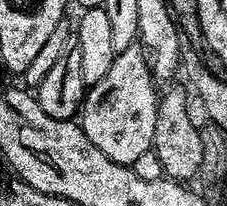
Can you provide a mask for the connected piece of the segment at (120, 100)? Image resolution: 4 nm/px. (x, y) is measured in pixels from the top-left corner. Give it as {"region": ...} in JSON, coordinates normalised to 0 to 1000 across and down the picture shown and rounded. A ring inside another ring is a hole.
{"region":[[[608,209],[507,257],[476,364],[383,427],[352,534],[352,602],[370,655],[388,655],[396,689],[441,714],[476,772],[586,811],[617,752],[670,723],[705,466],[700,437],[678,427],[687,398],[643,296],[643,248]]]}

